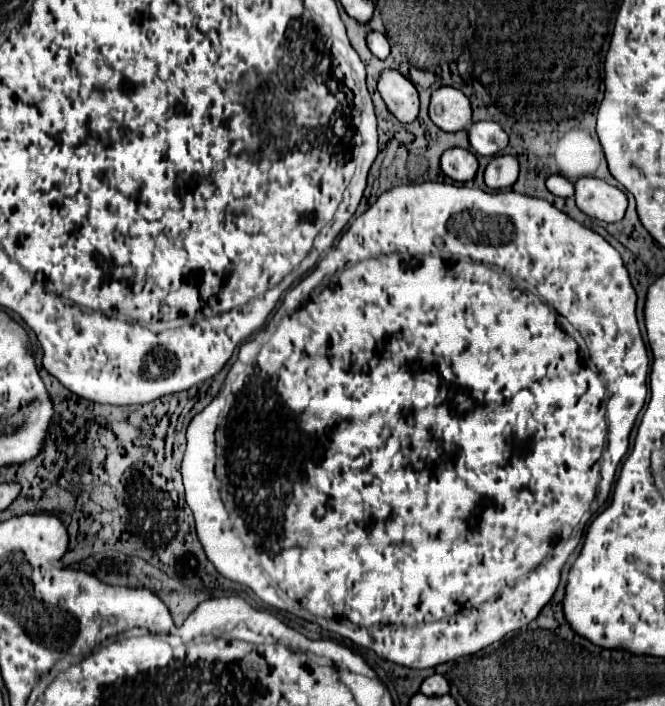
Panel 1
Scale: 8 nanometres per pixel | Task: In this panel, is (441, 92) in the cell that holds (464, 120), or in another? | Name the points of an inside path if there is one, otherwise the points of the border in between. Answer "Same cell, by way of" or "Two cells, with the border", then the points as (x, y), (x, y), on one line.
Same cell, by way of (453, 107)

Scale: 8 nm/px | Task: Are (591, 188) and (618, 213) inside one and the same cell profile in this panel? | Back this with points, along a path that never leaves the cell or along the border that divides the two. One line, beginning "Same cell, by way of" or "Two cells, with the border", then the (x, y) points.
Same cell, by way of (606, 201)

